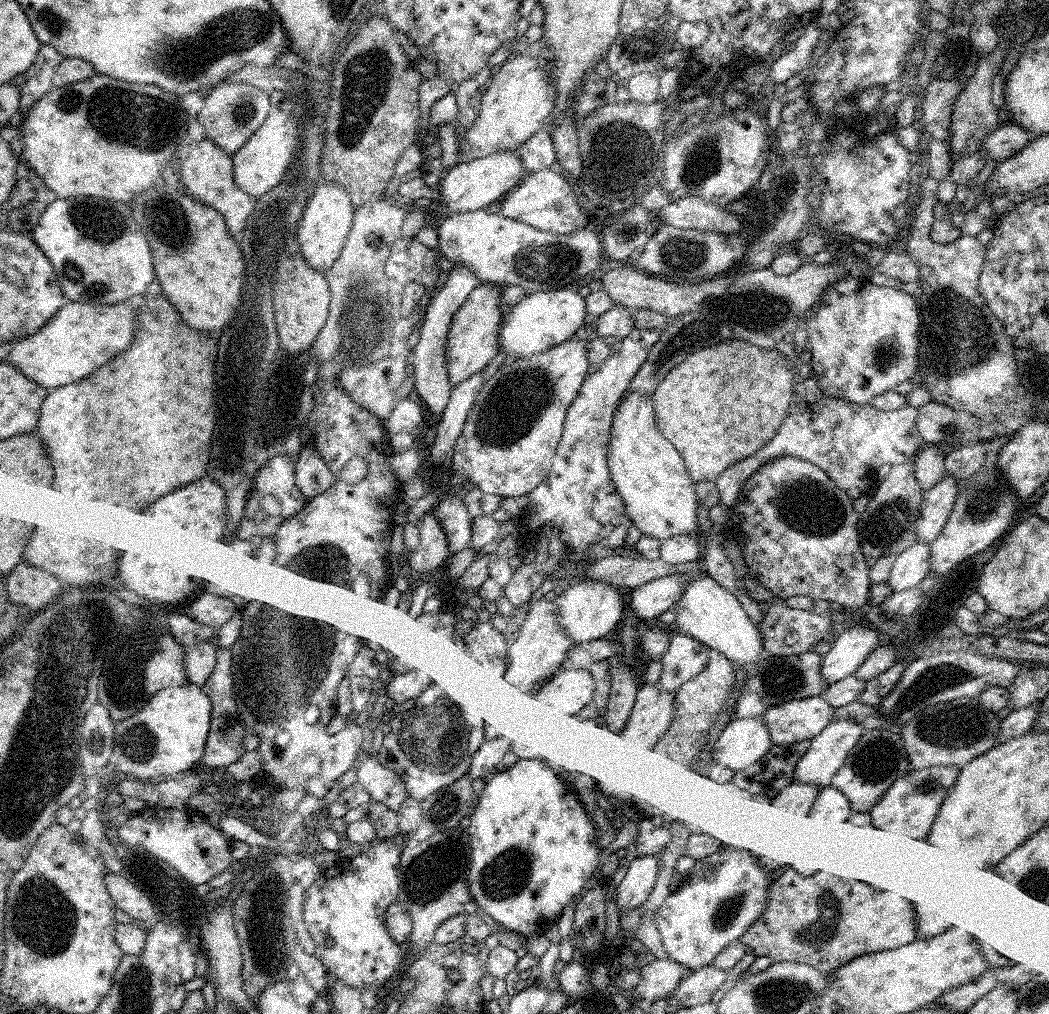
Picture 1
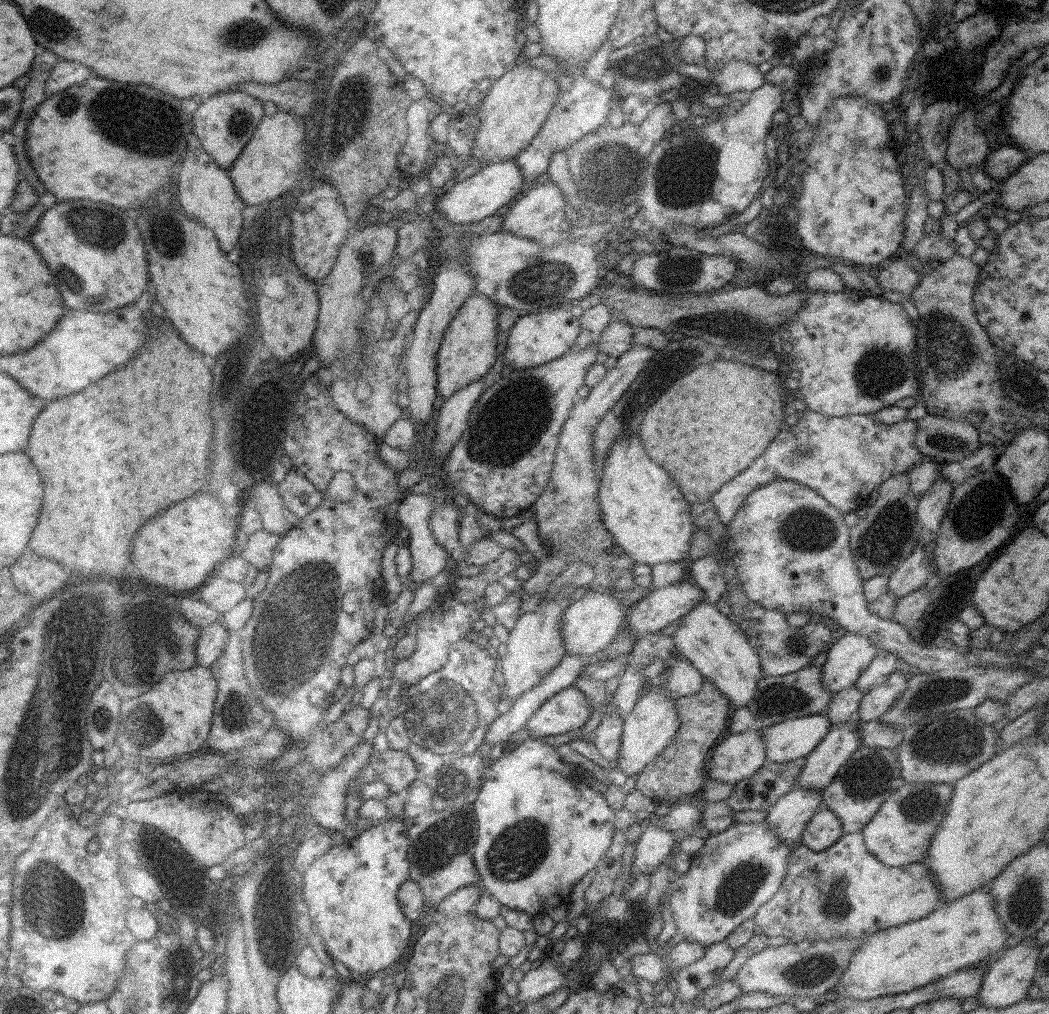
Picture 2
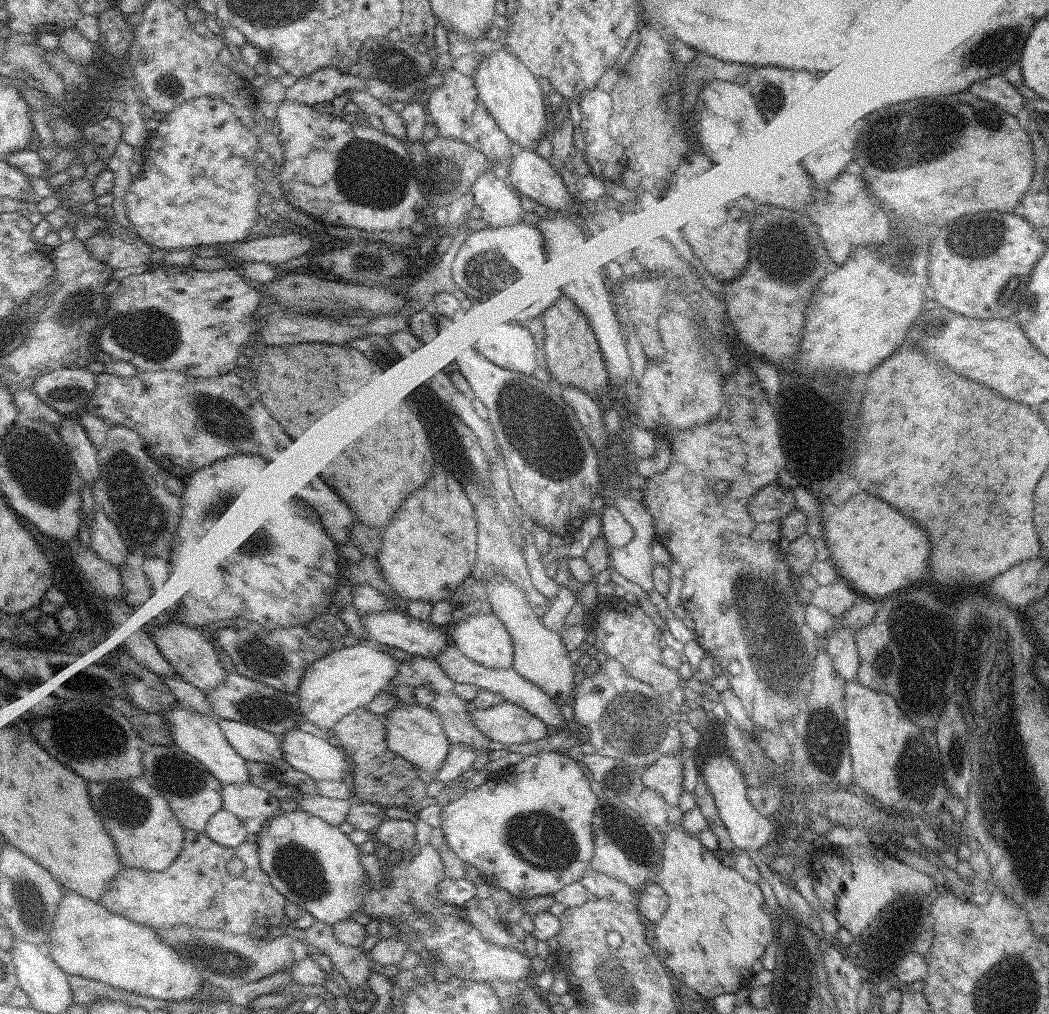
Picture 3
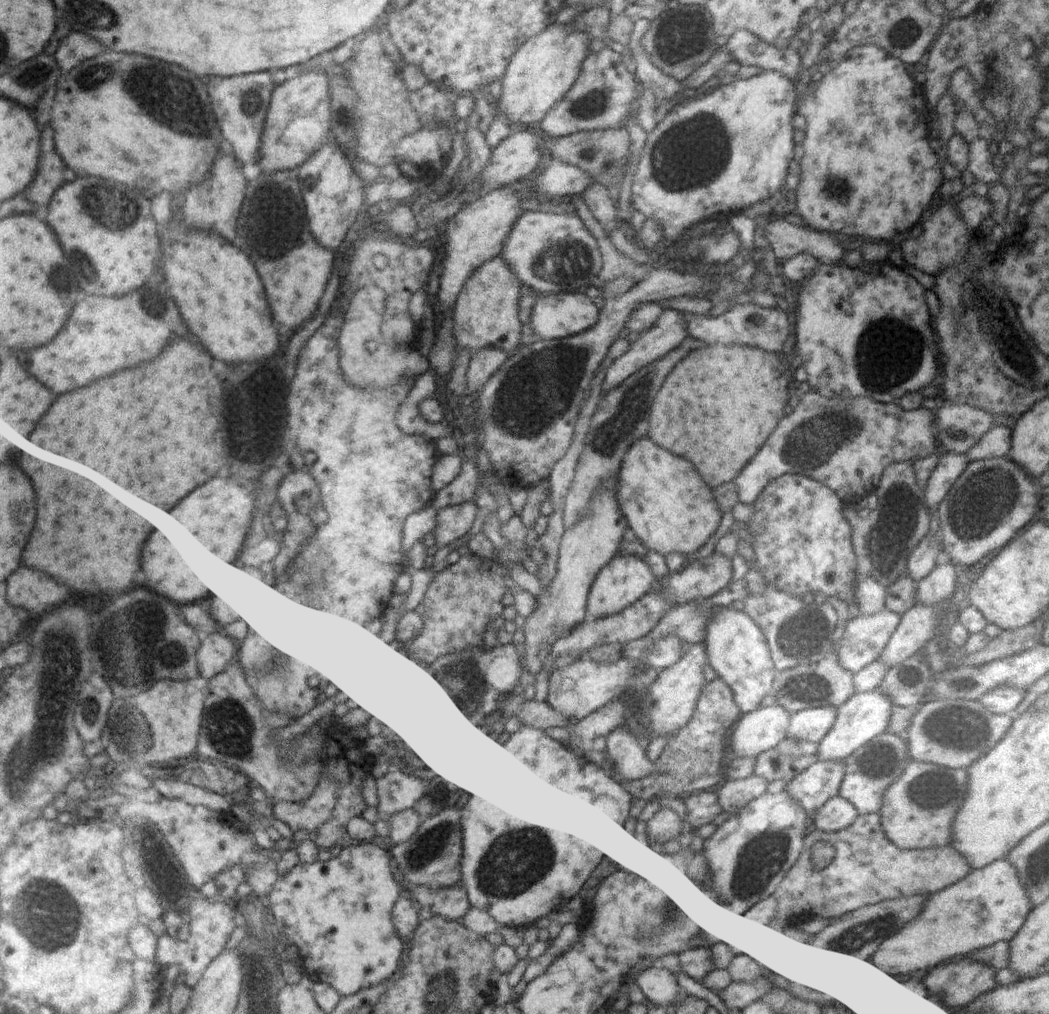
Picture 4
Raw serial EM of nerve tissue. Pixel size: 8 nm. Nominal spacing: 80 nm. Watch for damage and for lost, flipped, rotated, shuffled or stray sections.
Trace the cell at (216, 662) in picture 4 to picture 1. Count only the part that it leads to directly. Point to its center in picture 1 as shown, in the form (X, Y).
(201, 661)

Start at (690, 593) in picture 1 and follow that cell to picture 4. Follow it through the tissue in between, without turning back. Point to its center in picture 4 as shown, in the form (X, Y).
(737, 651)

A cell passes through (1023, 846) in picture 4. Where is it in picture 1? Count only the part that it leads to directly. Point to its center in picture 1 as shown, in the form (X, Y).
(1034, 876)

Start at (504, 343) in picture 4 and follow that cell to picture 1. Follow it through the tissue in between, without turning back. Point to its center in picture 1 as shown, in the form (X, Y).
(473, 343)

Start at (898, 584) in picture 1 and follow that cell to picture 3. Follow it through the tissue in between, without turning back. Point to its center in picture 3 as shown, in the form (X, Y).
(107, 543)

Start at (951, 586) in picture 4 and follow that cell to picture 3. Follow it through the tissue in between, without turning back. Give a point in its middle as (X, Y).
(105, 580)

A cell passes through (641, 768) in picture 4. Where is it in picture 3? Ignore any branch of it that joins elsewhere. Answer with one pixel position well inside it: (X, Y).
(456, 767)

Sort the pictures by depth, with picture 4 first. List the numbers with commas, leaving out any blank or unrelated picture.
4, 3, 2, 1

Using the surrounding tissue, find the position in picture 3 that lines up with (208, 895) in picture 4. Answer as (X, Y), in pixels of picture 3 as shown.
(845, 946)

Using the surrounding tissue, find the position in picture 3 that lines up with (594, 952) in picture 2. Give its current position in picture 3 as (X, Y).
(455, 933)

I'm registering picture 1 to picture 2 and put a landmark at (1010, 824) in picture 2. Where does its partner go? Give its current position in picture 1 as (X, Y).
(1020, 802)

